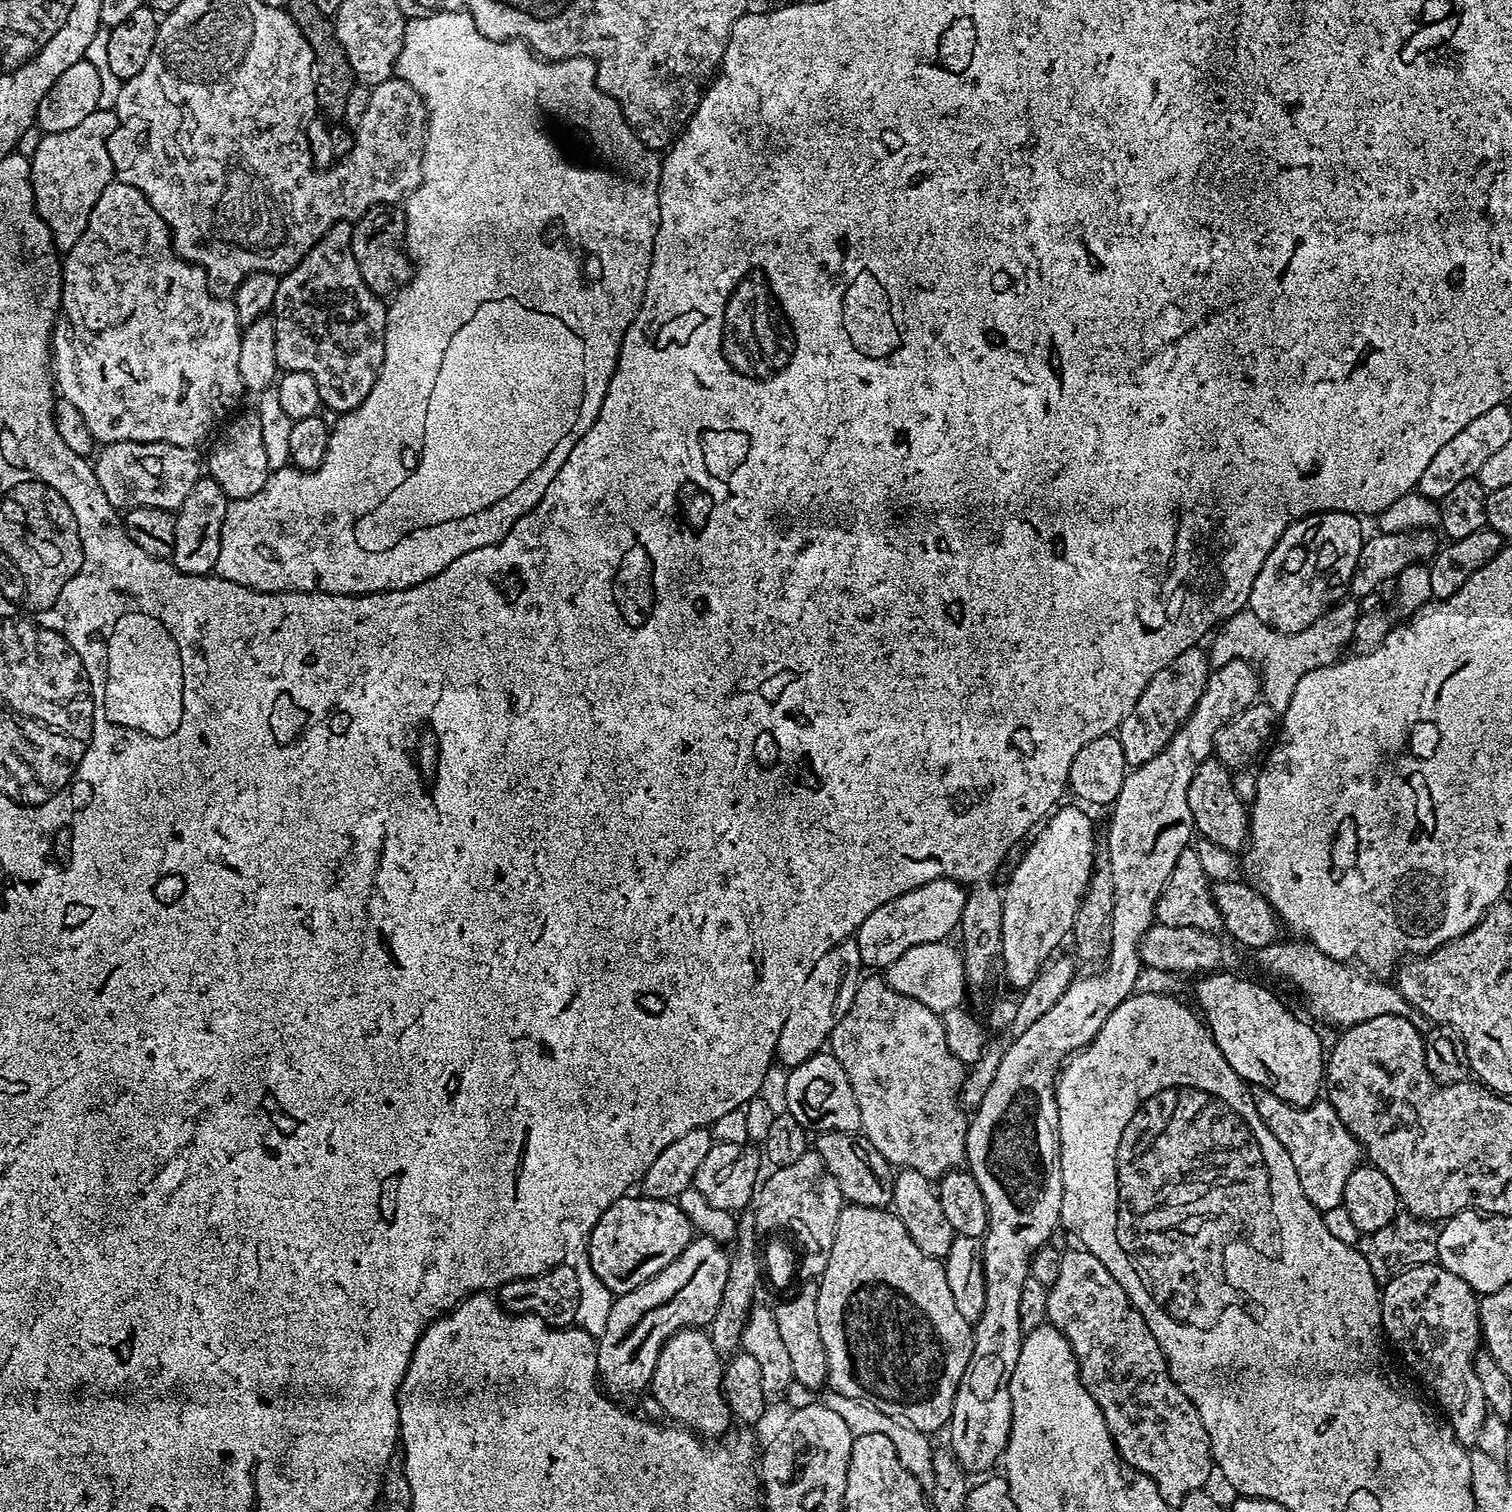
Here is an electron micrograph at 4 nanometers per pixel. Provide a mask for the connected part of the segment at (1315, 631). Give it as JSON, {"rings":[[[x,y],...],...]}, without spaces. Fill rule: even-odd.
{"rings":[[[1345,598],[1338,604],[1325,610],[1310,626],[1297,632],[1279,632],[1262,622],[1258,614],[1250,611],[1239,612],[1223,621],[1211,633],[1212,648],[1207,649],[1212,668],[1226,666],[1231,660],[1247,660],[1258,665],[1260,674],[1260,691],[1263,703],[1269,704],[1275,712],[1283,714],[1290,706],[1290,698],[1294,698],[1294,688],[1302,682],[1302,674],[1310,674],[1326,664],[1334,664],[1341,659],[1340,652],[1353,643],[1352,635],[1355,622],[1362,608],[1352,598]]]}

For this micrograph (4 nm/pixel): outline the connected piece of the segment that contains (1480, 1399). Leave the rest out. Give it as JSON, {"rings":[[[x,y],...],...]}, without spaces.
{"rings":[[[1439,1262],[1396,1273],[1383,1285],[1380,1294],[1383,1335],[1390,1344],[1392,1339],[1391,1347],[1404,1355],[1414,1371],[1424,1375],[1429,1390],[1436,1395],[1435,1403],[1443,1419],[1448,1419],[1445,1421],[1452,1429],[1455,1443],[1461,1446],[1475,1445],[1482,1422],[1490,1414],[1476,1373],[1476,1353],[1482,1348],[1479,1304],[1475,1290]]]}

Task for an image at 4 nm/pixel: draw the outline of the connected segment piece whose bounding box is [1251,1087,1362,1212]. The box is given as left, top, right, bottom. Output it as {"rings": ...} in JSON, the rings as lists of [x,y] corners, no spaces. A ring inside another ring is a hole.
{"rings":[[[1253,1087],[1251,1093],[1258,1116],[1290,1154],[1294,1170],[1298,1170],[1298,1182],[1302,1182],[1302,1194],[1310,1198],[1319,1212],[1341,1207],[1346,1182],[1362,1163],[1362,1149],[1354,1134],[1346,1130],[1342,1118],[1338,1118],[1334,1106],[1327,1099],[1320,1098],[1306,1108],[1295,1108],[1265,1088]]]}

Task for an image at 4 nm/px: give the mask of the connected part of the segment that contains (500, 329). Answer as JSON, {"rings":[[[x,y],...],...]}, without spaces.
{"rings":[[[441,10],[426,18],[408,20],[404,29],[404,45],[396,63],[395,75],[408,83],[424,100],[426,113],[426,131],[424,134],[424,158],[422,160],[422,182],[403,201],[404,217],[406,218],[406,238],[404,243],[409,260],[414,269],[411,280],[399,288],[391,297],[388,309],[388,325],[384,331],[384,357],[382,370],[370,390],[366,394],[366,402],[352,412],[343,413],[337,424],[330,428],[330,442],[326,446],[326,458],[322,458],[322,466],[312,472],[303,472],[295,466],[277,468],[269,475],[268,481],[252,497],[233,499],[226,510],[226,522],[222,522],[222,538],[218,550],[218,562],[215,575],[238,582],[244,588],[253,588],[259,592],[274,592],[277,594],[315,594],[325,592],[333,596],[367,596],[372,592],[387,594],[403,588],[415,588],[423,580],[435,580],[437,574],[454,558],[468,556],[470,550],[478,550],[484,546],[497,544],[503,536],[518,522],[518,518],[526,515],[533,506],[540,501],[542,494],[548,492],[550,482],[564,468],[570,450],[590,430],[590,426],[598,418],[600,408],[606,398],[606,390],[610,378],[616,372],[616,360],[620,357],[622,338],[628,332],[628,327],[636,320],[640,303],[646,290],[646,278],[650,274],[652,261],[652,247],[654,238],[658,234],[660,225],[660,165],[661,157],[653,149],[644,145],[636,137],[632,127],[624,121],[624,110],[614,98],[610,98],[596,85],[596,63],[587,60],[585,56],[570,58],[569,60],[546,60],[536,55],[526,44],[519,40],[491,40],[478,30],[474,18],[463,10]]]}

